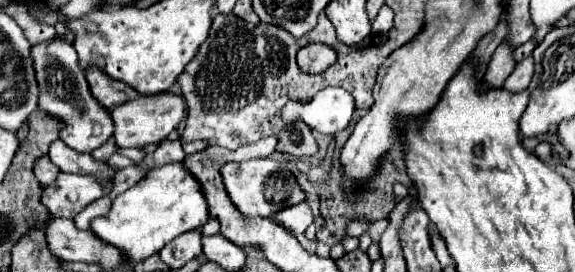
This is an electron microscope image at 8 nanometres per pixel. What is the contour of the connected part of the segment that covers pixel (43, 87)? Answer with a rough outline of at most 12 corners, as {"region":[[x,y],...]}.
{"region":[[61,38],[31,46],[37,108],[59,138],[91,152],[113,118],[91,94],[77,52]]}

